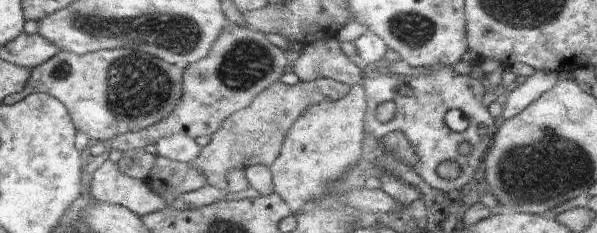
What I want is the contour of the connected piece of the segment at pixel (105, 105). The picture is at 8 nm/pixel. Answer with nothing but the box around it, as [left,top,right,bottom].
[20,49,183,142]

